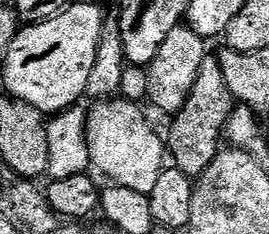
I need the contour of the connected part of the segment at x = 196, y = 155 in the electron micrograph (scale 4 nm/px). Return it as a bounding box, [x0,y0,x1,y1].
[165,54,235,178]

